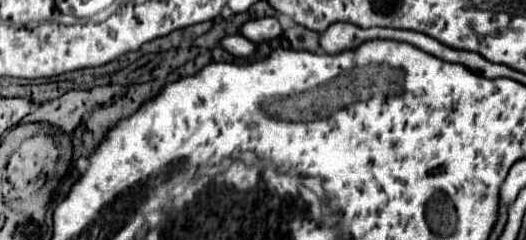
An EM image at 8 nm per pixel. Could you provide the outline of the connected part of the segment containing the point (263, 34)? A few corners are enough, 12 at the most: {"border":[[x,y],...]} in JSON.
{"border":[[276,17],[250,19],[240,35],[252,43],[274,39],[282,33]]}

